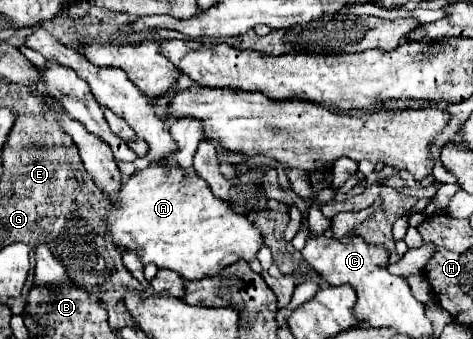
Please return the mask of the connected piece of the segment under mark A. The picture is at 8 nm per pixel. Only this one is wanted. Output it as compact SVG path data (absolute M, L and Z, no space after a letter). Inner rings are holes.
M154 164L146 170L138 170L134 176L126 178L120 190L118 204L112 204L110 214L104 218L112 232L112 240L118 248L134 250L142 264L156 264L158 268L168 268L178 272L186 280L200 280L212 276L222 268L246 260L256 260L256 252L264 246L260 230L244 216L234 212L224 200L214 198L210 186L196 174L188 174L178 164Z

